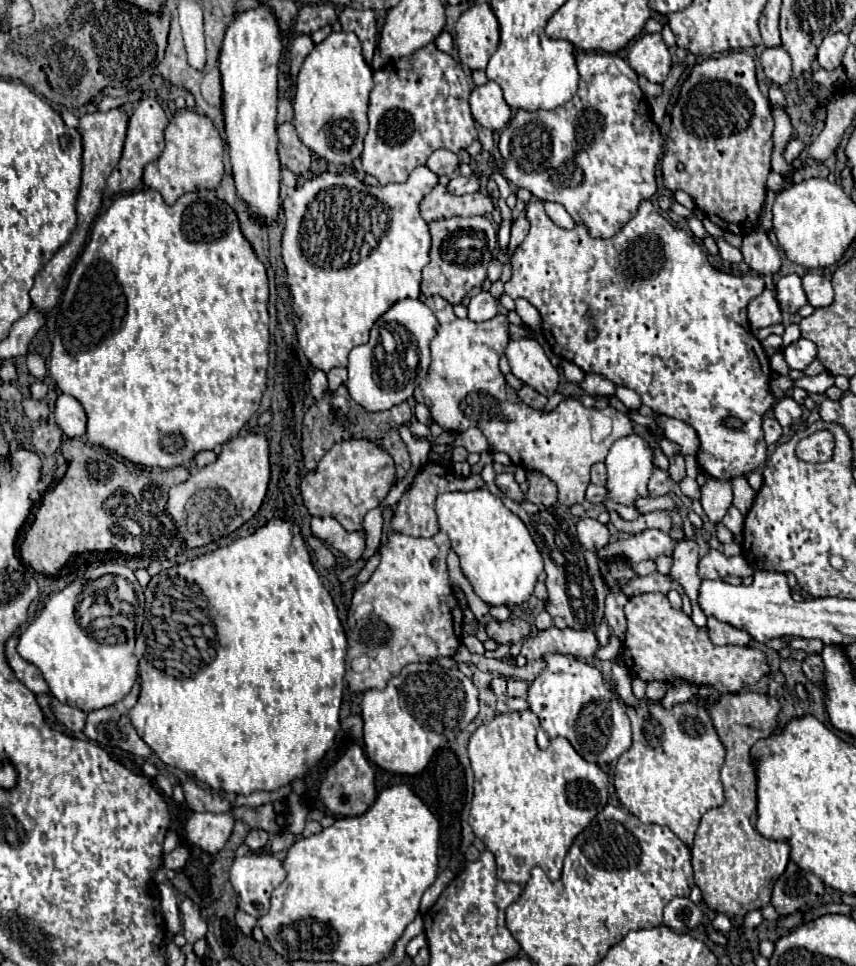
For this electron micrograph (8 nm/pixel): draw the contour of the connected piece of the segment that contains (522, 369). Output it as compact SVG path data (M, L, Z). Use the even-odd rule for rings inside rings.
M510 340L506 346L506 358L510 362L512 374L526 386L532 386L544 396L558 392L558 370L550 364L544 348L536 340Z

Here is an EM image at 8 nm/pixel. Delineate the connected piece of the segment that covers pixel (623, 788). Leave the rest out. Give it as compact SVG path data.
M646 700L642 706L626 710L632 722L632 746L616 764L616 796L644 824L668 826L690 848L702 814L724 804L720 768L726 750L714 730L712 718L694 700L670 710Z

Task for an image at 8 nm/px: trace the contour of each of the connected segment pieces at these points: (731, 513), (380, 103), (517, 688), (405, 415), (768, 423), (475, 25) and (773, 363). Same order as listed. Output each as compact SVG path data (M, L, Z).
M730 506L728 508L728 512L726 512L726 516L724 516L724 524L736 534L736 532L740 532L742 530L742 522L744 520L744 516L738 512L738 508L734 508L734 506Z
M434 42L374 72L374 90L370 92L370 104L368 104L370 130L364 138L364 150L360 154L364 172L376 176L382 186L390 182L402 184L408 180L414 168L426 164L428 156L434 150L444 148L458 154L460 150L468 148L478 138L476 122L468 106L468 98L474 88L476 84L472 76L464 72L460 62L456 62L450 54L444 54L442 50L438 50Z
M508 678L508 696L526 698L526 690L528 690L528 682L524 682L524 680L512 680L512 678Z
M342 384L338 386L338 390L326 390L324 396L320 400L316 400L310 410L304 416L304 426L302 426L302 452L304 452L304 464L308 470L314 470L314 466L318 464L318 460L334 446L346 440L370 440L376 446L384 448L396 464L396 474L398 480L404 478L406 470L410 468L410 456L406 450L406 444L402 442L400 434L398 434L398 426L400 424L408 424L412 418L412 410L408 402L402 402L400 406L394 406L388 412L368 412L364 410L360 404L356 404L350 394L348 388Z
M766 416L766 418L764 418L762 430L764 430L764 440L766 440L766 444L774 444L783 434L782 427L778 424L778 420L772 418L772 416Z
M474 4L460 16L456 24L456 44L460 62L470 70L486 70L498 42L496 16L488 4Z
M778 352L770 358L770 367L780 375L788 375L790 371L782 352Z

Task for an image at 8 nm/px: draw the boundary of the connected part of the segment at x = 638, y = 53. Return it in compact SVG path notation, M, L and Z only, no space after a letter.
M642 34L628 52L628 64L638 76L662 84L670 72L672 56L660 34Z

